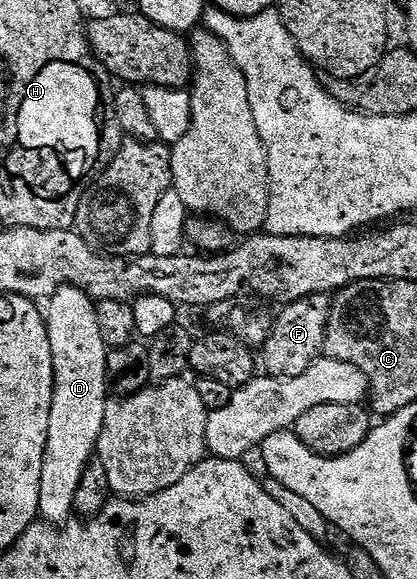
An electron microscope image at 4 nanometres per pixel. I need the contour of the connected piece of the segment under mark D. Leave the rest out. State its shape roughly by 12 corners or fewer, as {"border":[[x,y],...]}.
{"border":[[80,287],[47,299],[54,401],[39,518],[73,518],[110,348]]}

